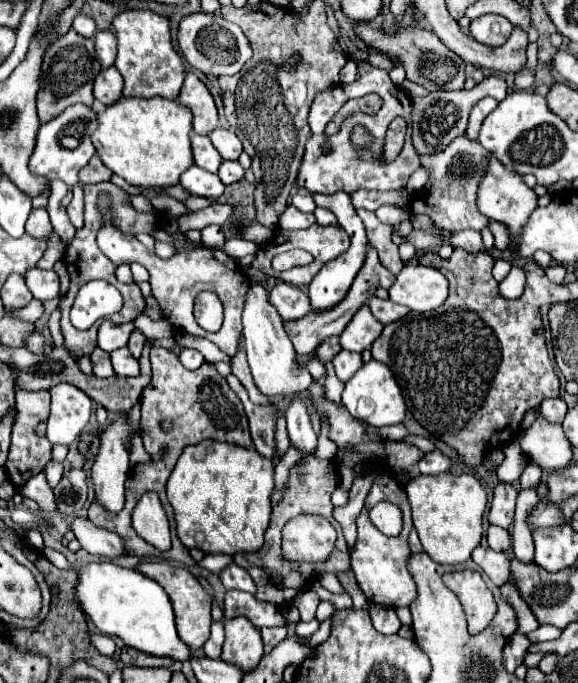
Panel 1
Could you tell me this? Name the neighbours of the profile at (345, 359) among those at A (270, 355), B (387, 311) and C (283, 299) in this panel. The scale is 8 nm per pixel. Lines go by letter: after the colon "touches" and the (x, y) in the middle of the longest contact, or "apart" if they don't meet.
A: apart
B: apart
C: apart

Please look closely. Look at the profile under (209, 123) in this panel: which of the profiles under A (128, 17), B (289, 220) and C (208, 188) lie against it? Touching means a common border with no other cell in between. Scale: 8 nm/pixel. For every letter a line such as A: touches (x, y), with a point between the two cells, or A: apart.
A: touches (181, 86)
B: apart
C: apart

